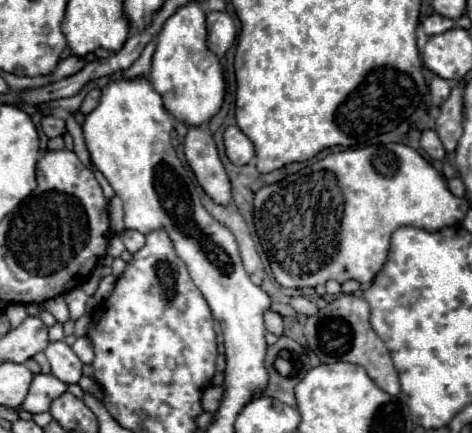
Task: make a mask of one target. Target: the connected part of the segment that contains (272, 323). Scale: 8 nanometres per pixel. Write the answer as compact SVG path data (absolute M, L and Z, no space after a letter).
M267 311L265 313L265 327L267 327L269 333L281 337L283 335L283 317L277 315L277 313L273 313L273 311Z

